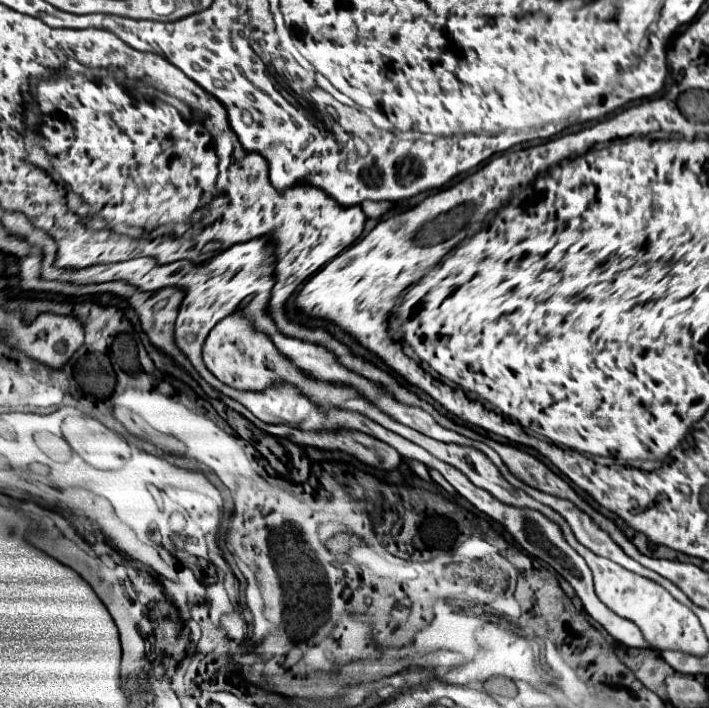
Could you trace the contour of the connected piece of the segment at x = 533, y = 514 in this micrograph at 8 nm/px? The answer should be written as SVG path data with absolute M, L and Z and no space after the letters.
M451 473L451 477L445 477L445 479L447 479L447 481L459 491L459 495L463 495L473 507L477 507L479 511L483 511L485 515L489 515L491 519L495 519L497 523L501 523L501 525L511 533L511 537L513 537L529 555L543 559L543 561L549 563L565 581L569 581L569 585L575 589L575 593L577 593L579 599L583 601L583 607L587 609L587 613L589 613L597 623L601 623L611 637L615 637L617 641L621 641L621 643L627 645L627 647L649 649L649 643L643 639L641 631L639 631L637 627L633 627L633 623L623 623L623 617L615 615L611 609L607 609L607 607L599 601L599 597L595 595L593 585L591 585L591 571L587 569L587 563L583 561L583 557L581 557L577 551L573 551L573 549L567 545L567 541L563 539L559 527L557 527L553 521L549 521L549 519L547 519L545 515L541 515L539 511L533 511L533 509L515 509L515 507L511 507L511 505L499 503L495 497L491 497L491 495L485 493L483 489L475 487L467 477L463 477L463 473Z

